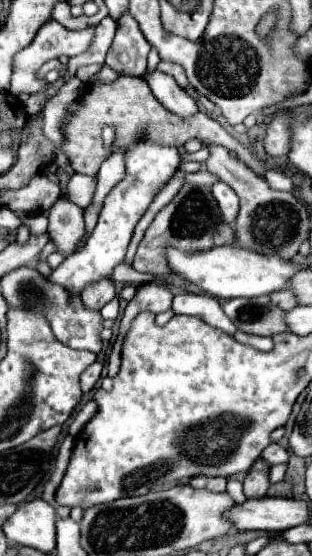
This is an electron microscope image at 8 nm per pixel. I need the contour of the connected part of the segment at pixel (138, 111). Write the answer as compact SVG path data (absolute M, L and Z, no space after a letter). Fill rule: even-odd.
M118 77L118 79L110 81L110 83L92 85L90 89L84 91L80 109L76 109L76 113L72 115L72 121L68 121L68 125L64 125L64 129L62 129L60 151L68 157L70 167L74 171L80 171L80 173L86 173L86 175L96 175L100 165L102 165L102 161L110 155L110 151L104 149L102 137L100 137L100 131L102 131L104 125L114 125L116 127L116 141L114 141L114 145L122 145L124 149L136 139L138 131L142 131L146 137L150 137L150 139L154 139L158 143L164 143L164 145L174 145L174 147L184 147L186 141L190 141L190 139L200 141L204 147L224 145L228 151L236 153L236 157L240 161L244 161L248 167L252 167L256 173L290 171L290 167L286 163L270 165L270 163L264 163L262 159L258 159L248 147L244 147L236 137L232 137L222 127L222 123L218 123L216 119L212 119L210 115L206 115L202 111L198 111L188 121L168 113L152 97L152 91L144 83L146 81L142 77Z

